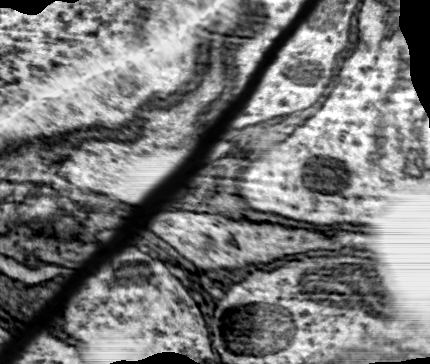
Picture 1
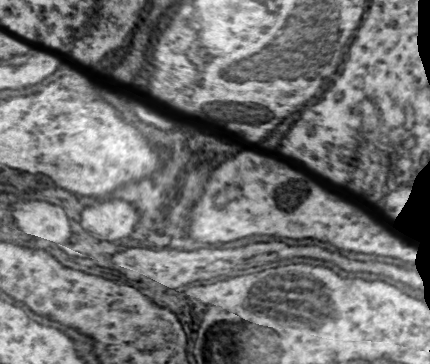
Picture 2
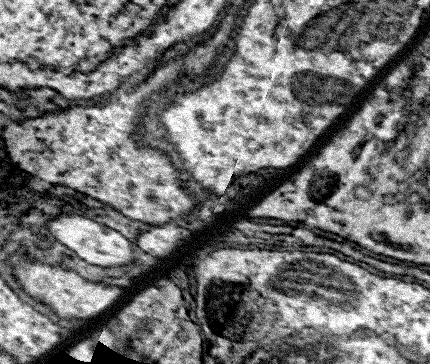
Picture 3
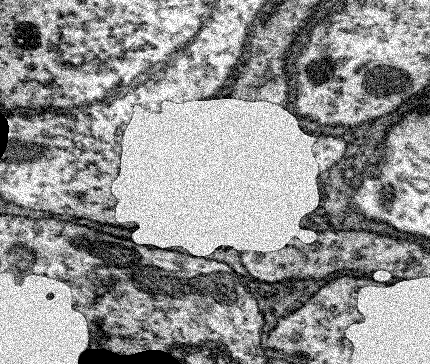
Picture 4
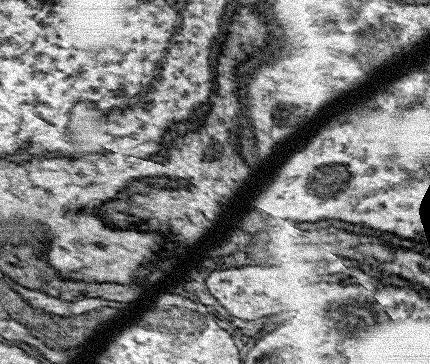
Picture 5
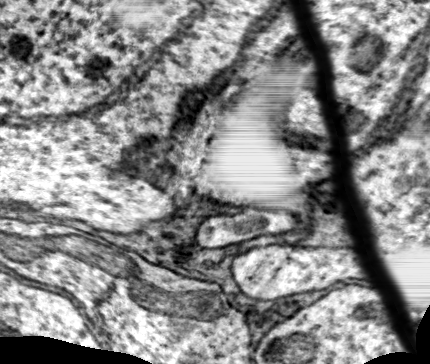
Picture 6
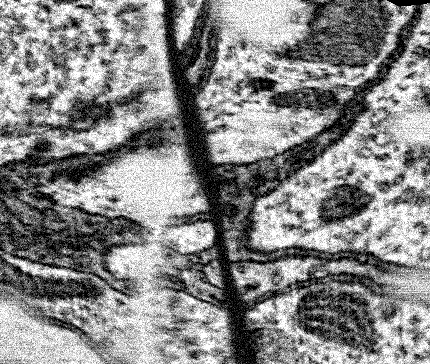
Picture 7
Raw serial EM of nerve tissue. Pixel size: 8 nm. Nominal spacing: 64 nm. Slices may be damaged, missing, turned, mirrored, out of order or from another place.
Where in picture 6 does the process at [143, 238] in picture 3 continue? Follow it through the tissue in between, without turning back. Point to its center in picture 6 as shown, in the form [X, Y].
[218, 232]

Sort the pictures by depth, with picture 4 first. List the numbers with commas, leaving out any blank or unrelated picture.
4, 6, 5, 1, 7, 2, 3

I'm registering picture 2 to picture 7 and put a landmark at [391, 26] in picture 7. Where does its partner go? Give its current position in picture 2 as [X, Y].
[341, 35]

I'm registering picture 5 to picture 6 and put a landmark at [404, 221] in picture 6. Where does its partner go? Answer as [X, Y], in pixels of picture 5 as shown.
[391, 159]

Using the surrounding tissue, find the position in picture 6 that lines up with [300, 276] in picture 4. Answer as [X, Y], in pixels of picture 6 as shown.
[302, 289]

